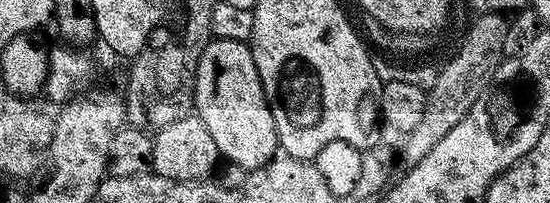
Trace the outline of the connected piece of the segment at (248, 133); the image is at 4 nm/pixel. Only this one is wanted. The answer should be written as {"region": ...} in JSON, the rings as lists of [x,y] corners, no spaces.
{"region":[[[210,39],[208,46],[197,63],[197,77],[193,87],[195,115],[207,126],[211,138],[215,138],[218,153],[228,163],[238,164],[247,170],[262,168],[267,161],[278,155],[279,145],[275,134],[275,122],[271,118],[269,103],[259,78],[259,70],[255,70],[253,49],[244,40]]]}

